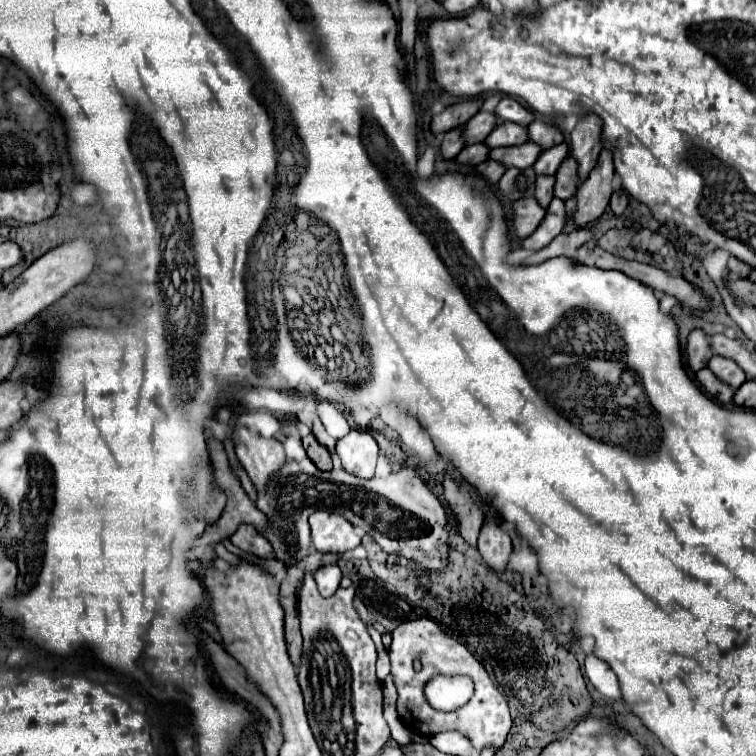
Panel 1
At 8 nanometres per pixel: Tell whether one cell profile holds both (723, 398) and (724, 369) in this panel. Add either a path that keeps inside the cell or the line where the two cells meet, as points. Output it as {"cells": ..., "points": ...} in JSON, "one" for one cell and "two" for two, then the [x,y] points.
{"cells":"two","points":[[707,366],[714,373],[714,376],[718,377],[718,380],[721,380],[723,383],[726,383],[731,389],[734,390]]}

